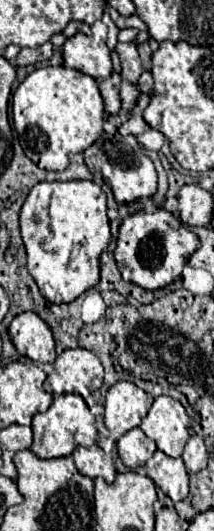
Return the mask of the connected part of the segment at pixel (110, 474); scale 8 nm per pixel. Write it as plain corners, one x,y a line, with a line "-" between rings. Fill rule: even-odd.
93,445
93,447
77,447
73,451
73,461
79,473
83,473
85,477
103,477
107,483
111,483
117,475
113,461
107,453
103,453
101,447

